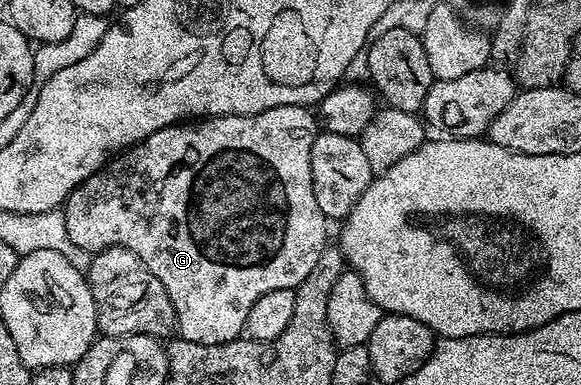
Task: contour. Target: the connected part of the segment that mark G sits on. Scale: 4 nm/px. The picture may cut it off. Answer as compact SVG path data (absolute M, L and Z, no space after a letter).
M284 105L283 107L271 107L267 111L252 113L246 117L207 117L194 120L192 123L169 125L166 129L155 131L150 137L144 137L141 141L137 142L137 144L130 145L128 149L106 161L104 167L101 168L99 172L92 173L92 175L67 198L63 206L63 212L65 214L65 222L67 223L67 235L71 239L71 243L77 244L78 247L88 249L90 254L99 253L102 249L109 249L112 245L130 249L132 253L145 264L147 271L151 271L151 275L155 275L155 279L159 279L159 283L163 283L163 287L175 307L175 315L177 316L176 332L179 334L180 340L190 341L191 343L207 343L208 345L222 345L228 341L238 340L238 338L245 333L245 320L247 319L247 314L251 312L251 307L255 307L255 299L259 299L259 295L267 295L267 291L279 291L280 289L296 290L297 286L303 283L303 279L307 279L307 274L311 272L311 267L315 267L315 263L319 263L319 255L327 248L327 241L325 241L327 218L323 215L323 211L319 211L319 203L315 203L315 191L313 190L313 180L311 179L311 143L316 139L319 132L319 121L314 114L312 117L309 113L312 112L304 105Z

